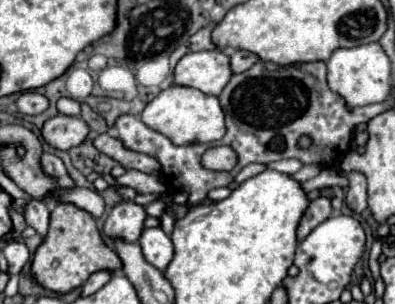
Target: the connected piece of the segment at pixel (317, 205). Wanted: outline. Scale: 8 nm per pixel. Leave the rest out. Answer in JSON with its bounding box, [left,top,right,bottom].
[296,197,332,243]

